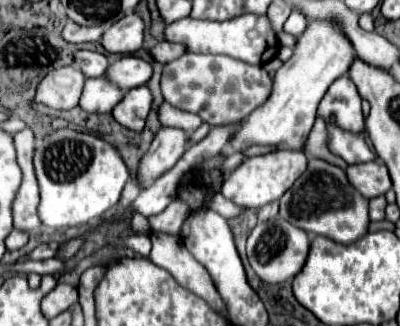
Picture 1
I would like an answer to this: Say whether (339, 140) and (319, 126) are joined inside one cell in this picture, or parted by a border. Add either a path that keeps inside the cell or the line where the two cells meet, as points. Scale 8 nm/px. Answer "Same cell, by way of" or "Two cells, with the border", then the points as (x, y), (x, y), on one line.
Two cells, with the border (327, 124), (330, 151), (342, 157), (342, 159), (344, 159), (346, 163), (349, 163), (349, 165)

